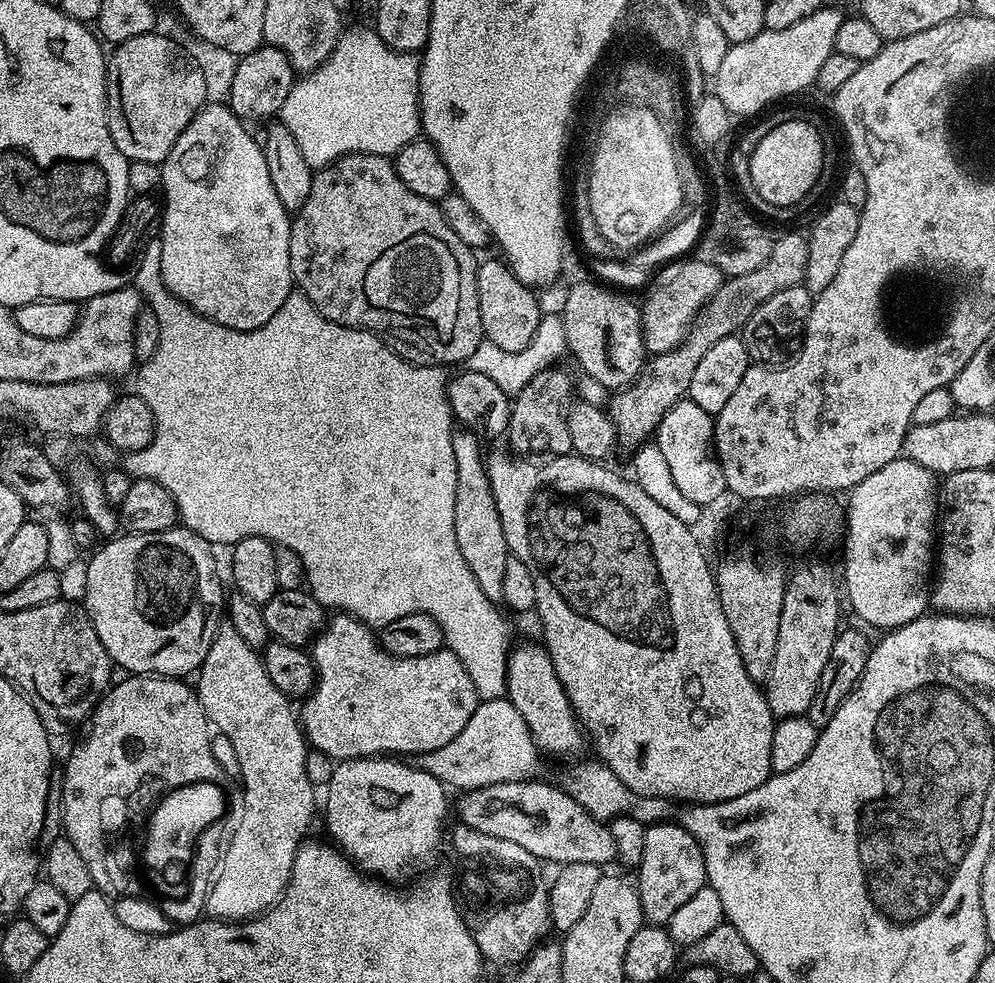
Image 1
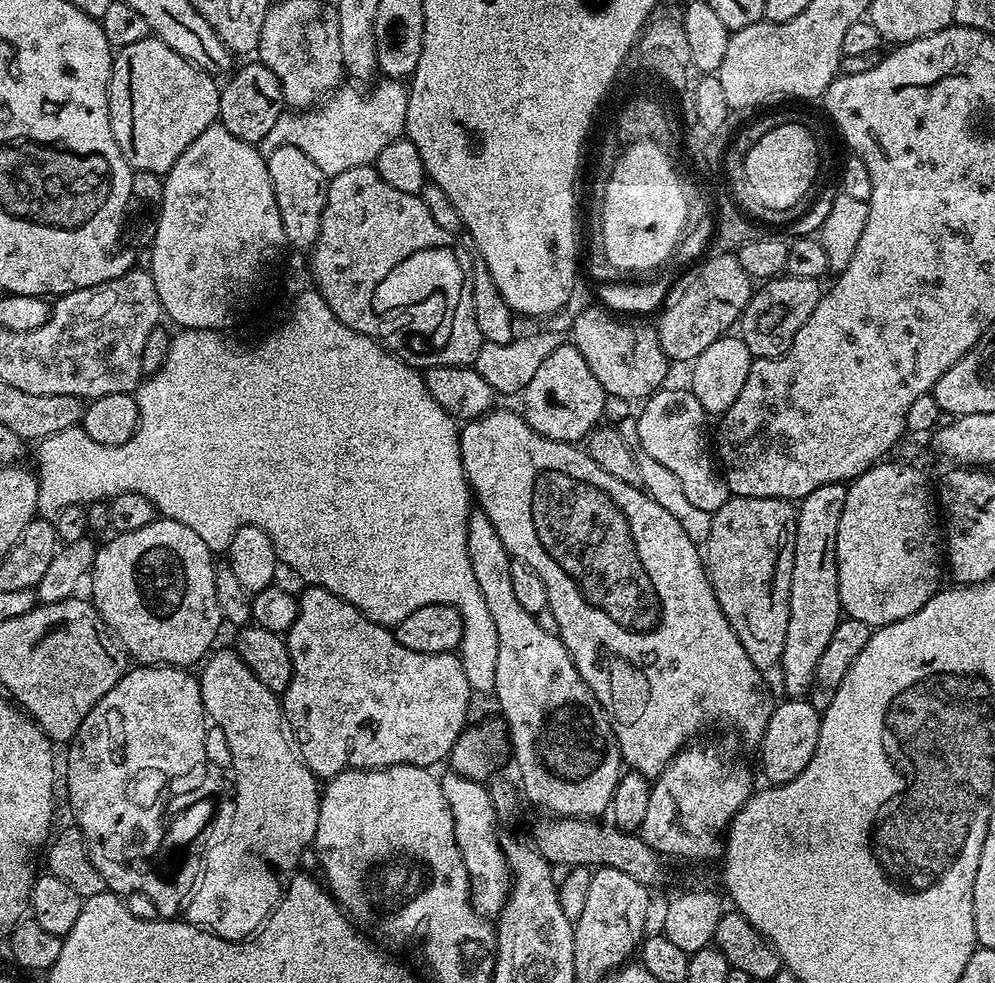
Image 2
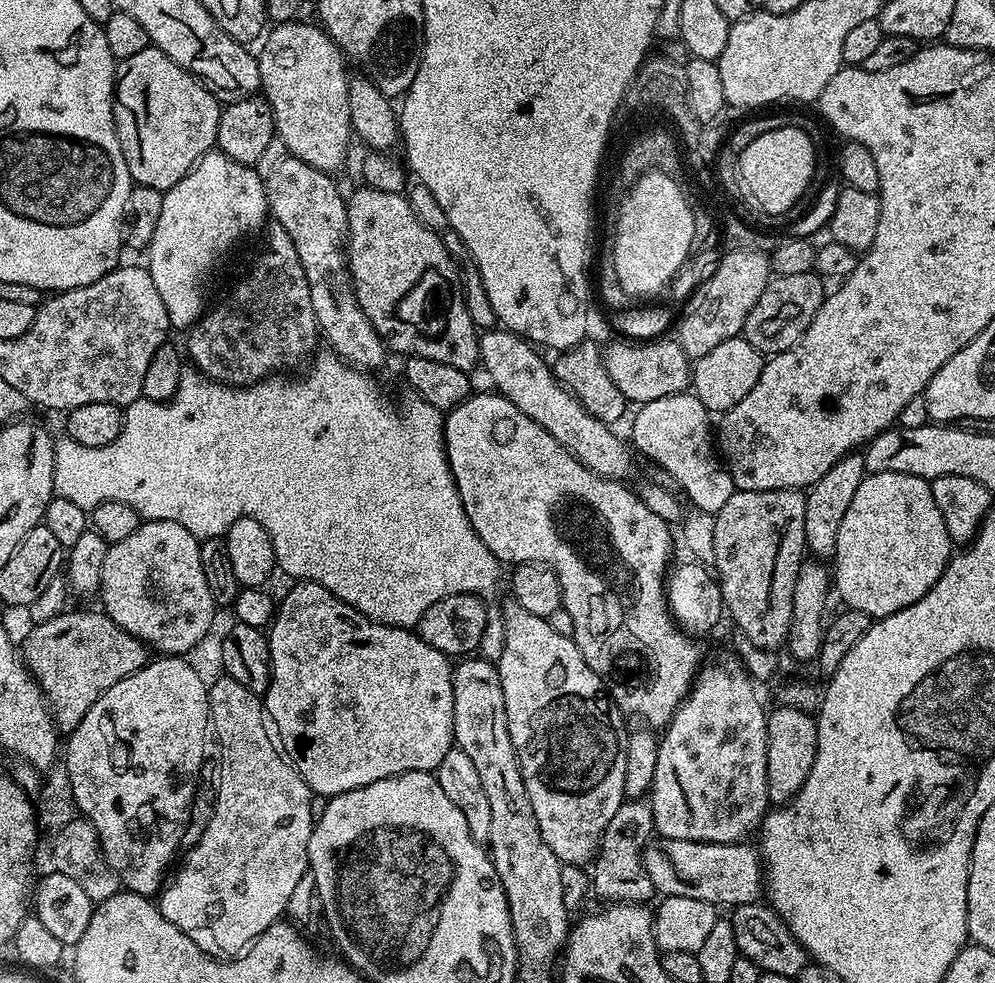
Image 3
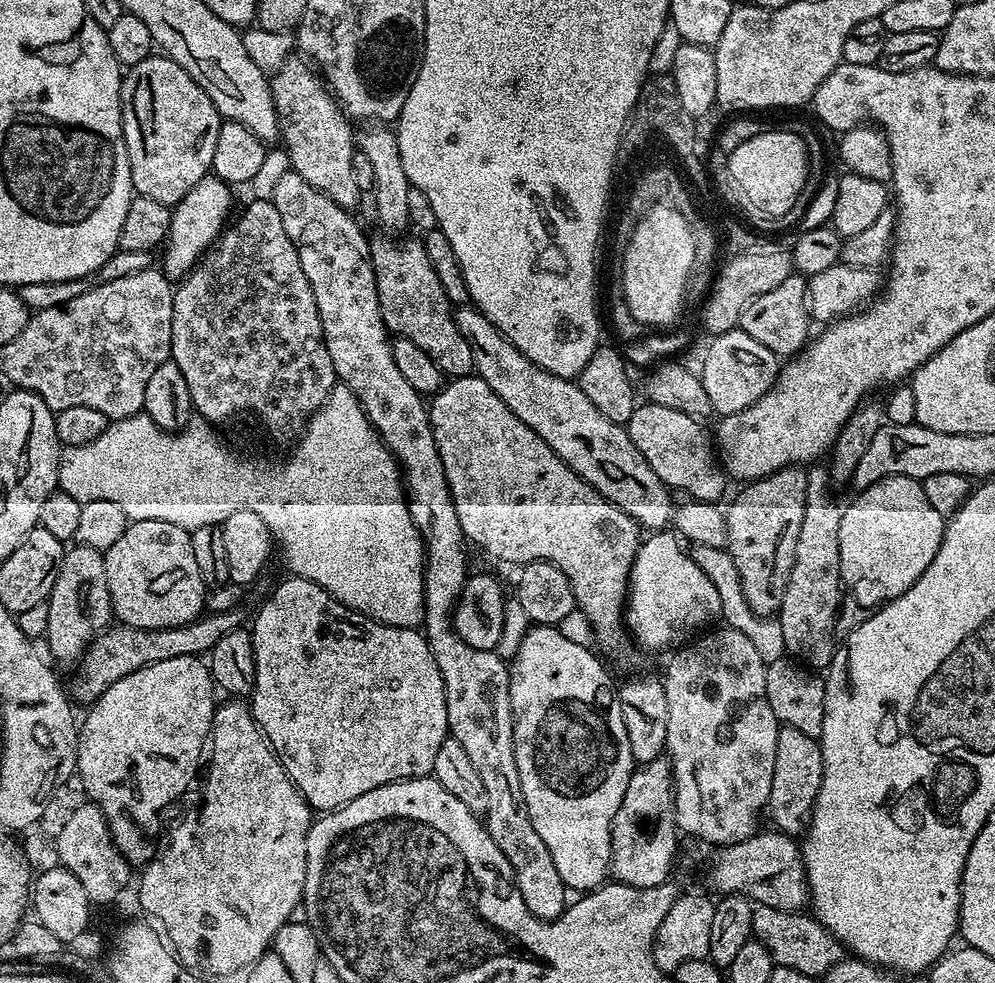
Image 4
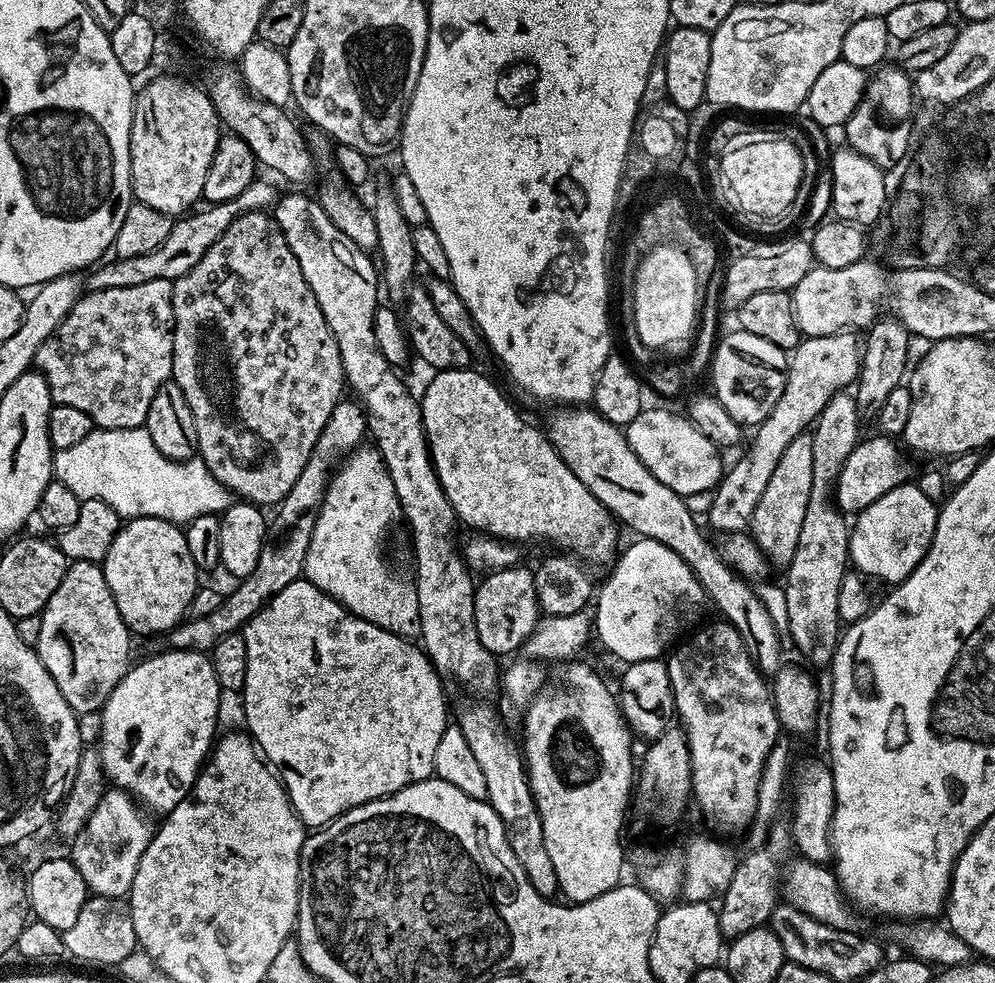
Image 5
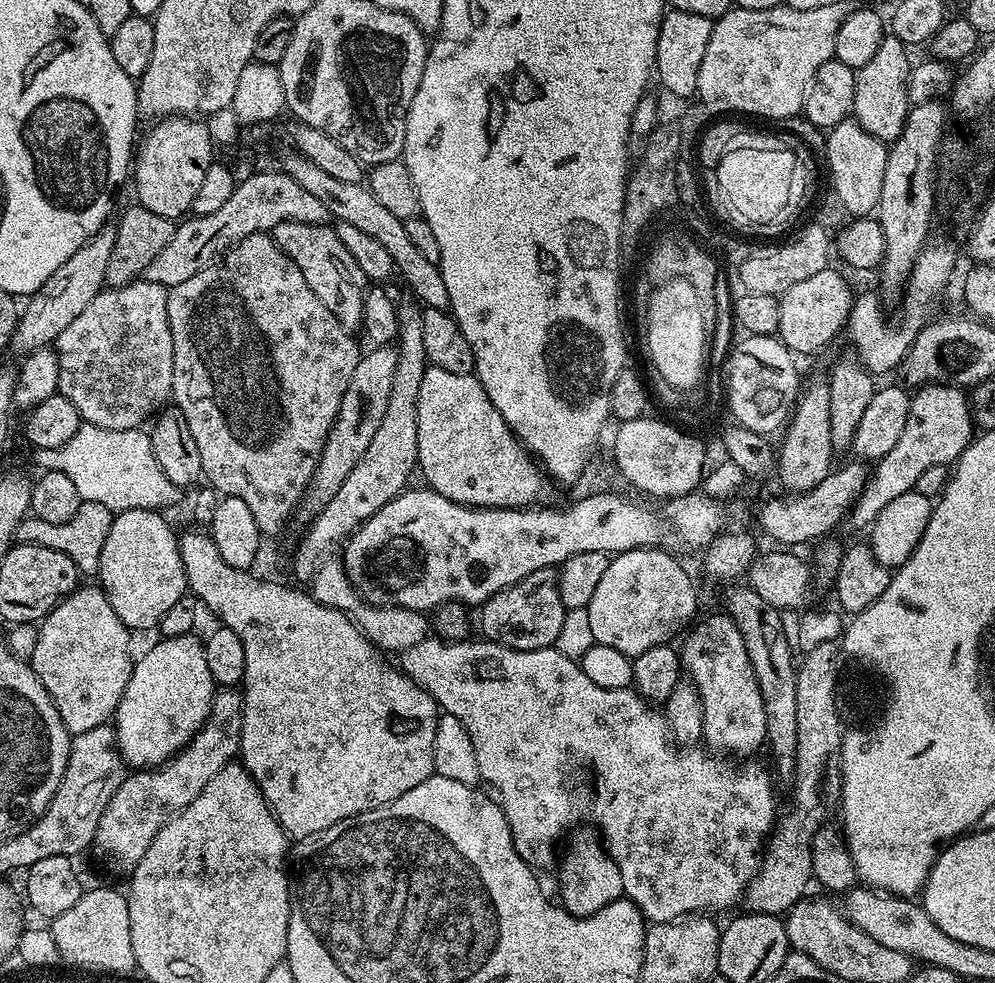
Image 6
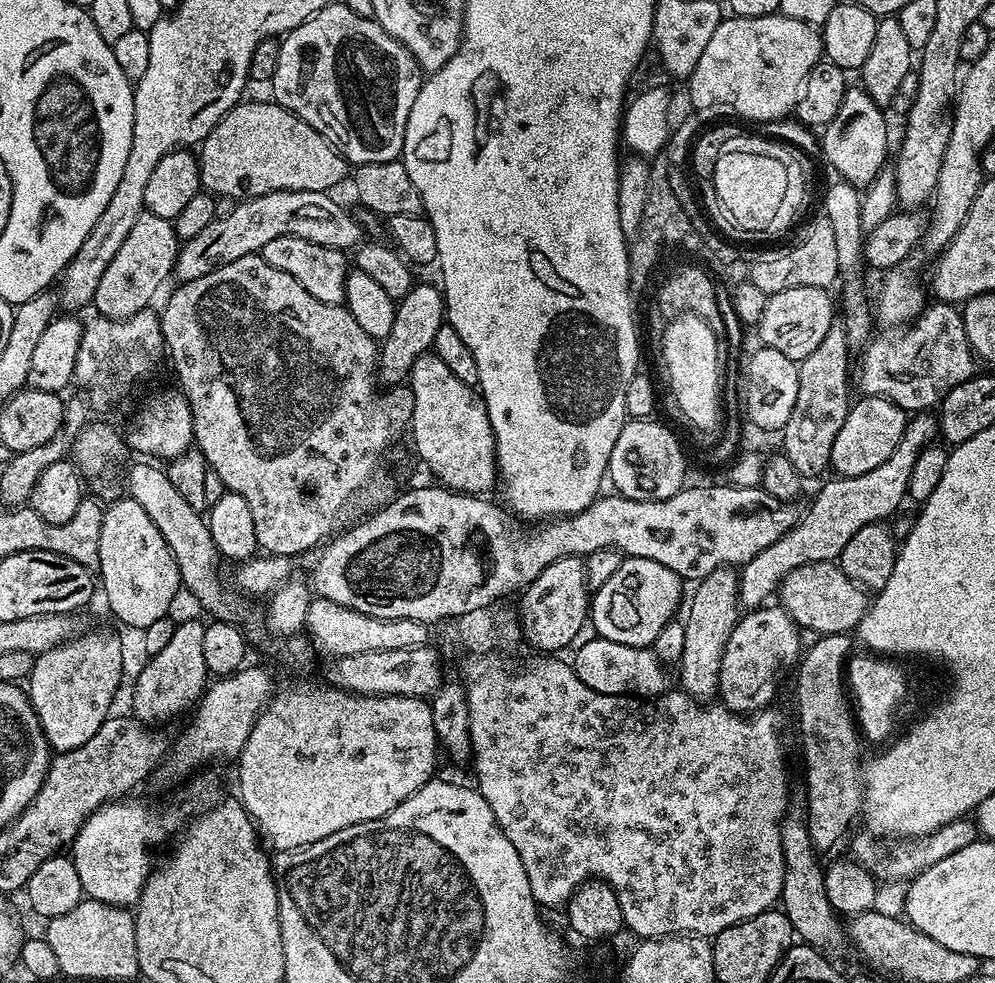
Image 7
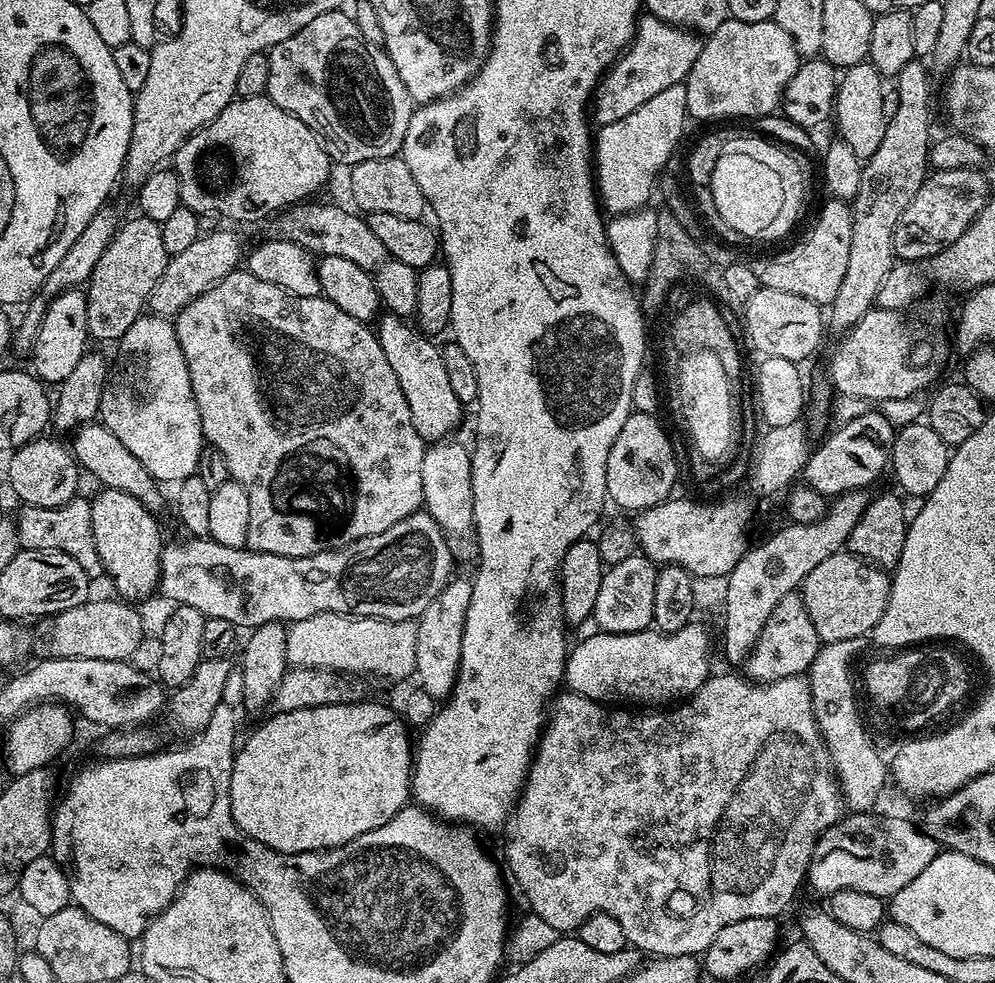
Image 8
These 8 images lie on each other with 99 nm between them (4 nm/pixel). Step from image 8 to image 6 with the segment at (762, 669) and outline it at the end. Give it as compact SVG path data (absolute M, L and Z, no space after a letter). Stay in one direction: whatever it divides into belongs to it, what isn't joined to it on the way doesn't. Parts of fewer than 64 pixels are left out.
M721 614L721 616L706 617L685 638L684 645L679 645L678 651L683 671L687 673L698 690L698 698L702 702L703 743L717 753L731 754L736 758L748 758L751 757L748 756L751 752L756 752L759 748L763 749L766 744L766 709L762 706L762 694L758 690L758 682L750 666L750 654L746 654L746 642L742 642L742 634L731 616Z

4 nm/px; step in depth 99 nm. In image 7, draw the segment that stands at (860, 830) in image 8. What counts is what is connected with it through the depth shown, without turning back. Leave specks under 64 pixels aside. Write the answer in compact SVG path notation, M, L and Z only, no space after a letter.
M961 818L934 832L929 832L925 836L898 838L891 842L875 840L871 833L862 832L852 842L853 853L851 852L851 855L857 863L863 865L879 881L898 882L904 880L903 882L908 882L929 869L930 866L934 866L935 862L940 862L943 858L950 857L955 851L972 845L979 838L979 828L975 821L970 818Z

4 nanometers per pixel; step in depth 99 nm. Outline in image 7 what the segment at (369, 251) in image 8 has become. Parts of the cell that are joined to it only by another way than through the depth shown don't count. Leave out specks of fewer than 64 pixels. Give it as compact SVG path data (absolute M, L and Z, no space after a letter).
M278 190L261 196L249 196L248 199L239 201L225 216L224 213L217 215L216 220L210 222L206 230L202 230L202 234L194 234L194 238L181 243L180 251L176 254L175 279L178 278L177 281L180 282L197 280L238 258L257 255L262 250L262 246L266 246L266 242L283 236L306 238L306 242L314 242L318 246L327 248L355 249L362 240L359 219L355 215L351 216L334 197L335 195L327 192L315 192L314 190Z

